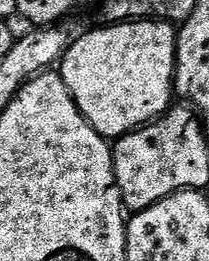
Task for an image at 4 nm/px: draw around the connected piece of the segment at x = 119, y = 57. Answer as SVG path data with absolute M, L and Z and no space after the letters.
M141 19L130 23L99 25L96 31L87 31L80 39L78 36L64 51L57 67L58 74L62 75L80 113L98 135L114 141L167 114L175 89L176 38L177 31L172 24L160 23L158 19Z

